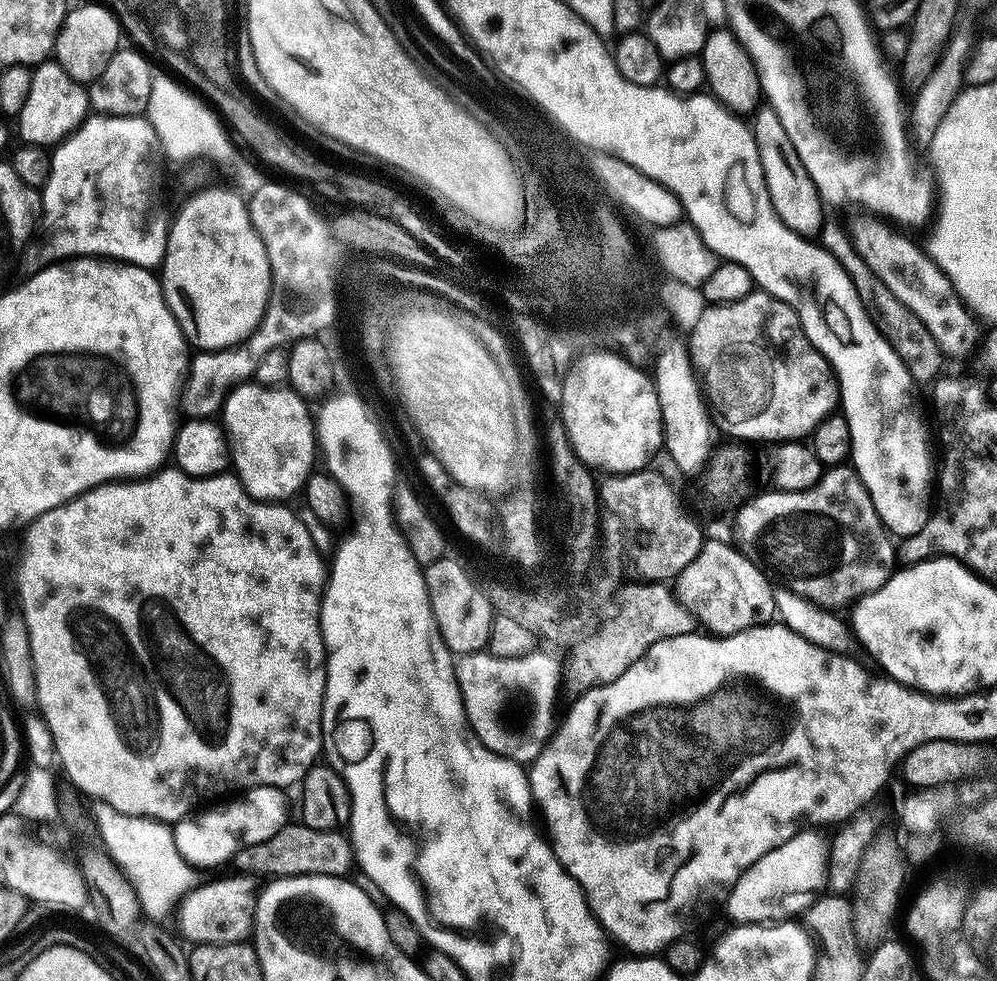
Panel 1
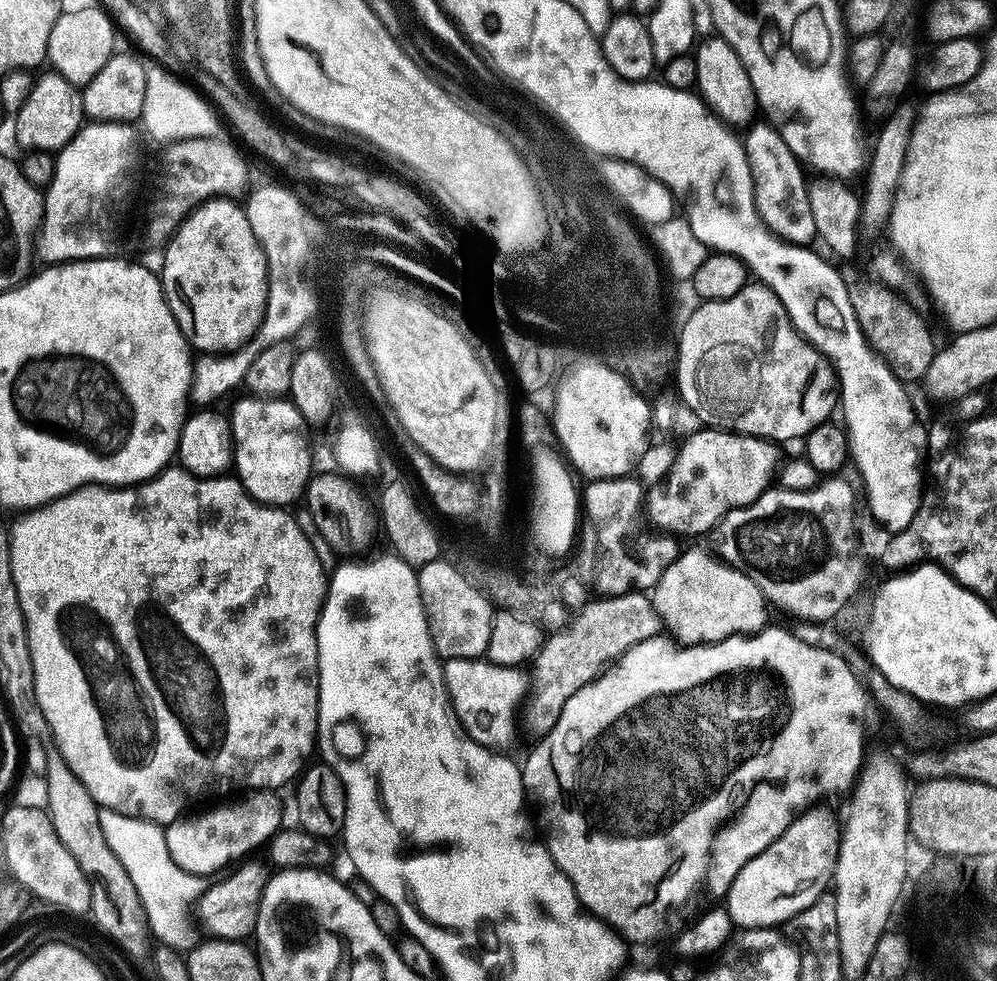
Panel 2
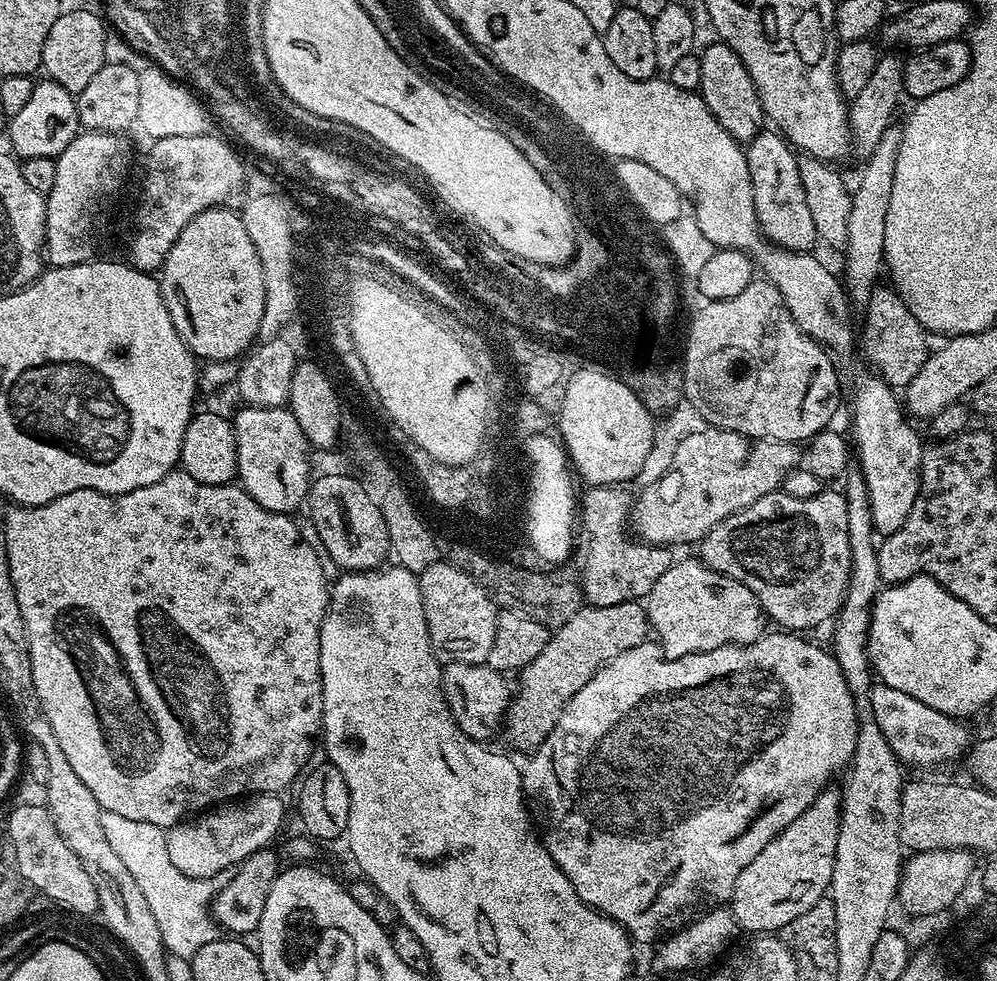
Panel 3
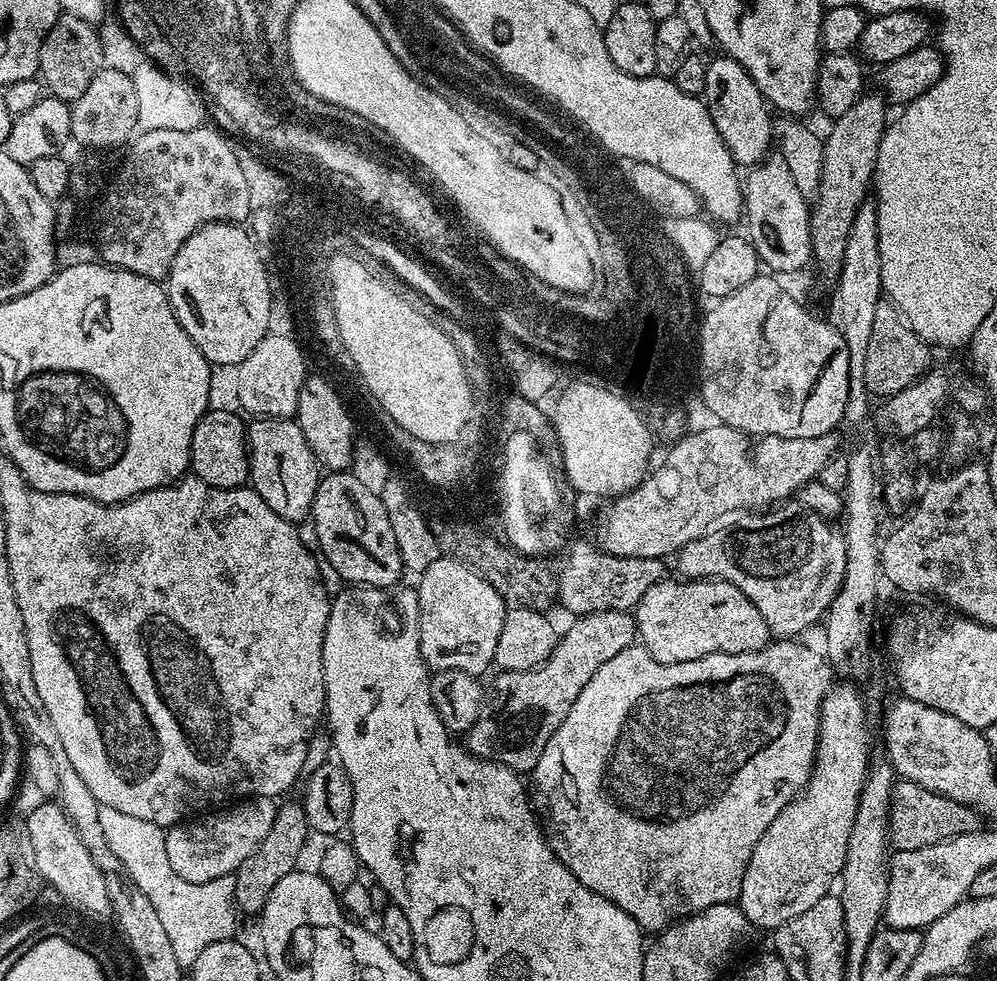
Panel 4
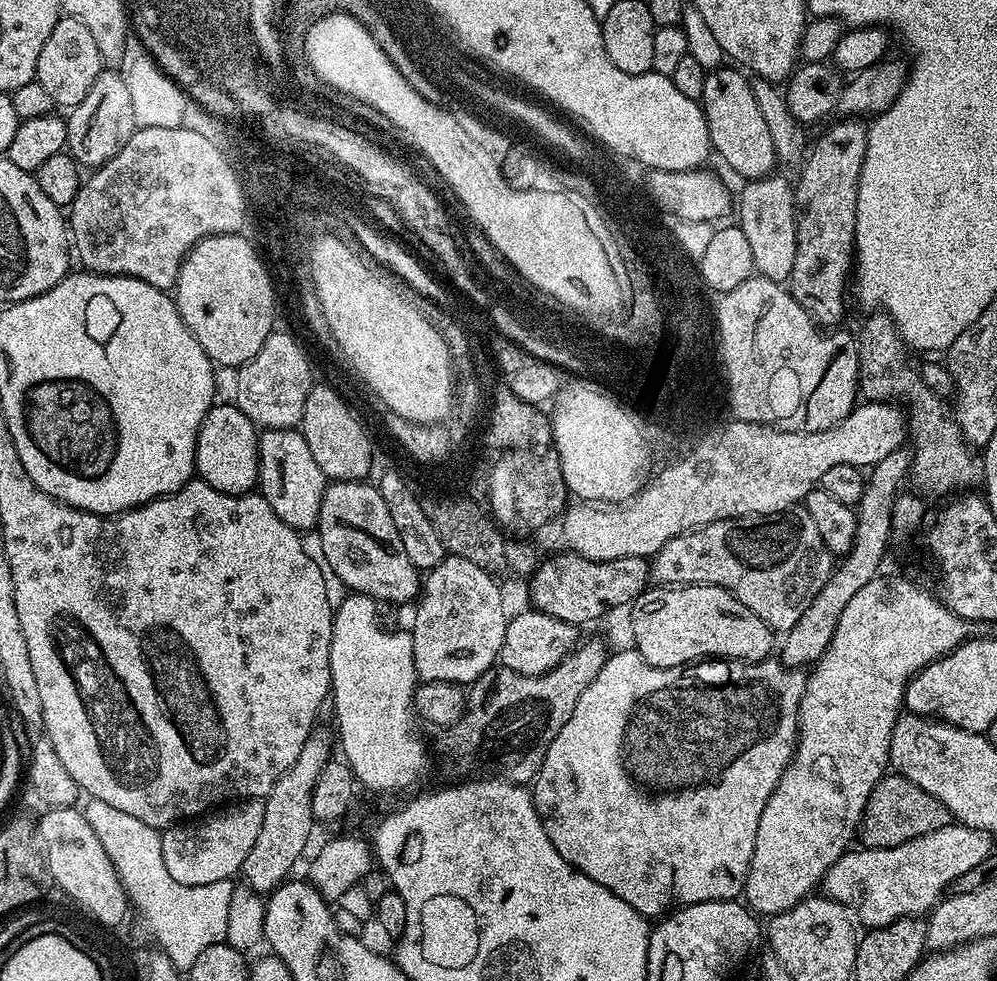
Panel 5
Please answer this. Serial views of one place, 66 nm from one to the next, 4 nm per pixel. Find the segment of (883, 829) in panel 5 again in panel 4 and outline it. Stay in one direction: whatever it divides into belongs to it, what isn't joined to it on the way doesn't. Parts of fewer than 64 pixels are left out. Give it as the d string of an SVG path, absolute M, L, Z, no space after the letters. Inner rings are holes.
M897 779L889 798L887 843L895 851L919 850L955 835L966 834L981 827L976 808L952 801L941 793L934 793L912 781Z

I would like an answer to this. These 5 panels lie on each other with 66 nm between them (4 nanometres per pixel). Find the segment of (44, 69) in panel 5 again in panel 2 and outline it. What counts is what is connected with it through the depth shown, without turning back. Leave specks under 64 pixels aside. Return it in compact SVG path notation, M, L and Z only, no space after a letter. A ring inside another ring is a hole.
M97 8L61 11L58 22L54 24L54 30L50 32L47 63L51 71L77 86L89 84L94 74L98 74L98 70L102 70L102 66L106 66L108 59L117 51L117 25L107 11Z

